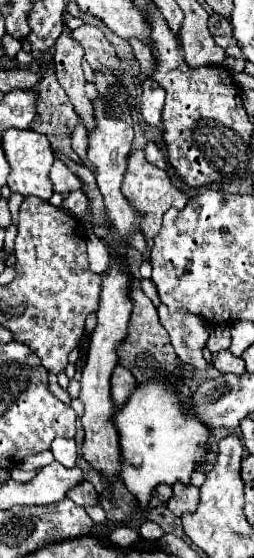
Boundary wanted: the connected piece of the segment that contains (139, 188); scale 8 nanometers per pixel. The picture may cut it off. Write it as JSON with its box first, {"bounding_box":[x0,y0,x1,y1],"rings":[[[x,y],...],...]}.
{"bounding_box":[123,149,187,239],"rings":[[[143,149],[139,151],[131,151],[129,155],[129,165],[127,165],[127,173],[125,173],[125,179],[123,179],[123,195],[127,197],[127,201],[133,205],[135,211],[141,213],[141,223],[139,223],[139,231],[145,235],[145,239],[153,239],[159,229],[161,229],[161,219],[163,219],[163,213],[169,209],[169,207],[177,207],[177,209],[183,209],[187,205],[187,197],[171,185],[171,179],[167,177],[167,173],[163,169],[157,169],[149,163],[145,163],[145,157],[143,157]]]}

